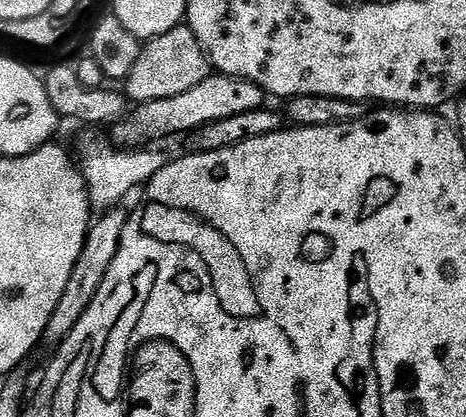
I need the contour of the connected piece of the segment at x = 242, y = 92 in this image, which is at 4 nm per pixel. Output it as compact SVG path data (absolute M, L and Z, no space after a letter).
M208 74L205 82L197 82L193 90L185 90L185 94L177 94L177 98L161 98L157 102L136 107L114 125L114 143L119 146L143 146L147 139L159 140L174 132L190 134L209 122L221 122L221 118L233 118L233 114L245 114L264 107L264 104L265 93L253 82L236 76Z

